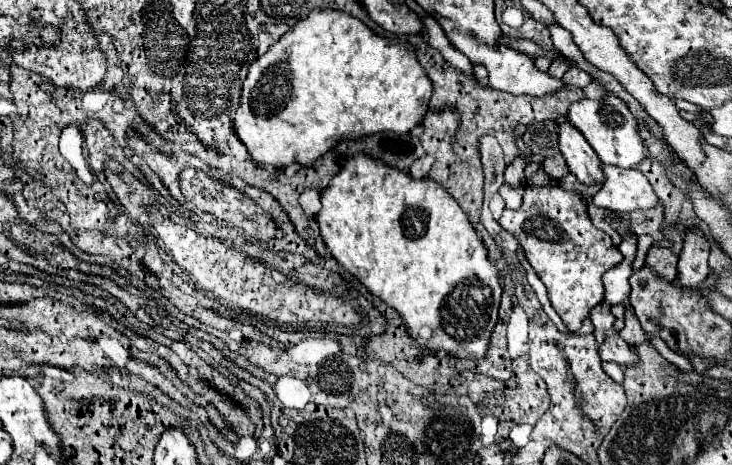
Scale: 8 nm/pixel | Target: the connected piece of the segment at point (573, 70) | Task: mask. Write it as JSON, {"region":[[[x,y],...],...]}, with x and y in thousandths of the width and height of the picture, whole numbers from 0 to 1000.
{"region":[[[779,142],[779,151],[768,163],[768,172],[770,172],[773,181],[790,185],[790,189],[801,189],[801,185],[809,176],[806,159],[801,159],[798,151],[792,151],[790,142]]]}

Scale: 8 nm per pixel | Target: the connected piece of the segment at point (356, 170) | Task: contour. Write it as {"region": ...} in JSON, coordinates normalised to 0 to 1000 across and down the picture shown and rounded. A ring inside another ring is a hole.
{"region":[[[486,331],[484,340],[478,340],[470,361],[451,387],[448,404],[443,404],[440,413],[440,452],[432,465],[432,477],[437,486],[437,503],[440,516],[445,525],[445,533],[451,538],[454,555],[478,589],[484,594],[489,606],[495,606],[505,632],[516,637],[527,658],[533,658],[536,667],[544,671],[544,680],[549,684],[557,723],[577,748],[582,748],[585,757],[596,761],[596,757],[609,757],[617,770],[642,770],[642,774],[658,774],[667,761],[667,740],[669,740],[669,718],[680,692],[680,658],[683,658],[683,632],[686,632],[686,615],[680,602],[680,581],[678,572],[667,559],[667,538],[658,525],[658,516],[650,508],[648,490],[642,486],[637,460],[631,456],[631,447],[623,439],[623,430],[607,413],[601,400],[596,400],[587,387],[563,387],[557,378],[557,370],[525,357],[516,344],[508,344],[497,331]]]}

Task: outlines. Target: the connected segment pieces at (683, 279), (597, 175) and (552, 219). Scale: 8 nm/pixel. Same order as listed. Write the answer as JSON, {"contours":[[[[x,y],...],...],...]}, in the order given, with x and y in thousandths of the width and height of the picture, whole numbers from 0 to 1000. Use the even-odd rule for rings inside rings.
{"contours":[[[[956,495],[940,499],[926,559],[926,615],[940,624],[959,624],[962,594],[970,585],[967,546],[967,520],[959,512]]],[[[768,262],[762,271],[762,310],[765,327],[770,331],[779,370],[790,383],[798,400],[825,396],[825,366],[822,348],[817,348],[817,335],[811,331],[809,314],[801,305],[801,297],[776,262]]],[[[719,400],[713,443],[708,452],[689,447],[680,482],[708,516],[719,559],[743,606],[760,675],[779,714],[790,714],[806,667],[825,645],[822,594],[852,559],[836,529],[836,512],[811,490],[798,434],[765,400]]]]}

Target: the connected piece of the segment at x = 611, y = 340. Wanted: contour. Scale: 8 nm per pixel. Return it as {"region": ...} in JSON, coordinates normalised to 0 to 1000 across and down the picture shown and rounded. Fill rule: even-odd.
{"region":[[[831,718],[828,735],[817,748],[822,774],[836,774],[847,783],[850,791],[855,787],[869,787],[872,766],[866,761],[866,748],[861,748],[844,718]]]}

